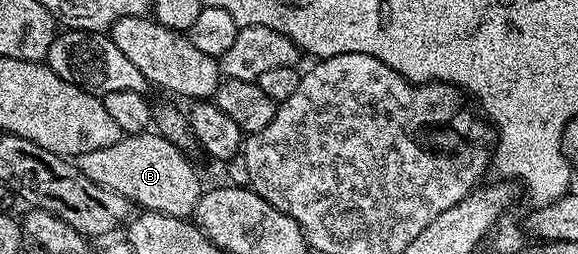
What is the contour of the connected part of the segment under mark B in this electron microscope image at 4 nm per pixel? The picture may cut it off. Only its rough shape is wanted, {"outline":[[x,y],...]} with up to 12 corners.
{"outline":[[124,135],[74,164],[141,210],[188,219],[202,184],[165,137]]}

